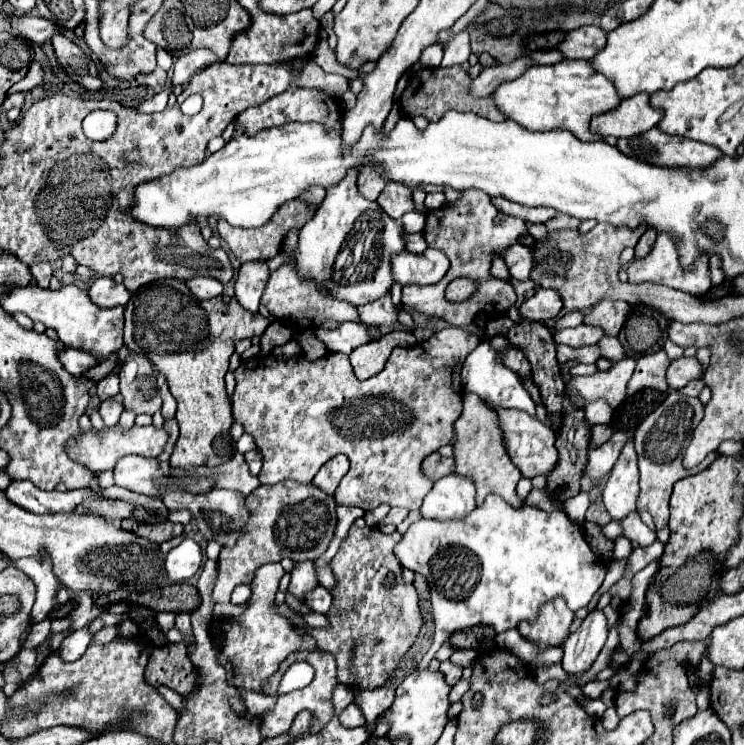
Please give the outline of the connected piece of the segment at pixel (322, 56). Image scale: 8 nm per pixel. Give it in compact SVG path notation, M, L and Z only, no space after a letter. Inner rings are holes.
M326 39L320 41L320 49L318 49L316 53L318 53L318 65L320 65L324 71L328 71L328 73L340 73L340 75L344 75L346 79L354 79L354 77L356 77L356 71L340 65L340 63L336 61L336 57L334 57L334 53L330 51Z

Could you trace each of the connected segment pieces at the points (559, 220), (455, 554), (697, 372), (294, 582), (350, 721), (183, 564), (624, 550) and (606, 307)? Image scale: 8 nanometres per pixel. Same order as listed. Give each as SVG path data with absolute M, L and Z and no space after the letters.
M556 213L556 219L550 219L546 223L548 229L576 229L580 225L580 219L574 219L564 213Z
M488 495L482 507L476 507L466 519L460 521L432 521L420 519L404 533L400 543L394 547L394 555L402 567L422 573L430 581L432 595L432 617L436 623L433 642L418 664L418 669L426 669L430 661L448 635L458 629L474 625L492 625L496 633L516 627L520 621L534 621L540 605L562 595L572 611L578 611L590 603L594 593L600 589L606 563L600 559L584 539L582 527L572 523L562 511L540 511L524 503L522 509L510 507L502 497Z
M680 357L670 363L666 371L666 383L670 389L680 391L686 387L692 379L698 379L702 375L702 365L698 363L696 357Z
M312 561L296 563L296 569L292 571L288 591L294 593L300 601L304 601L304 593L314 589L316 585L318 585L318 581L316 581L316 565Z
M348 705L340 715L338 715L338 719L340 719L340 723L344 723L344 727L348 727L348 729L354 729L354 727L360 727L360 717L364 717L362 715L362 711L360 711L360 707L358 705Z
M184 539L178 547L174 547L166 555L164 569L174 583L182 583L200 569L200 561L202 561L202 553L198 543L194 539Z
M621 536L615 539L614 545L614 559L624 559L628 558L632 553L632 545L631 542L625 537Z
M604 299L596 307L590 309L590 313L584 317L584 321L590 325L598 325L606 337L618 337L618 333L624 327L630 313L632 313L632 307L628 303Z

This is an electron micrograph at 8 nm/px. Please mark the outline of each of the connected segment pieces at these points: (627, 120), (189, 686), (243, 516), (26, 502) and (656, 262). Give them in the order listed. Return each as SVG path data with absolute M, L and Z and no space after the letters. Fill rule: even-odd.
M636 93L624 101L620 101L618 107L612 111L606 111L604 115L592 117L590 131L598 135L612 135L612 137L634 137L642 135L644 131L656 127L656 123L662 119L662 111L650 107L646 93Z
M184 643L156 647L146 665L144 681L152 687L170 687L182 697L196 691L196 667L188 659L188 647Z
M212 489L210 493L204 493L204 495L180 495L180 491L164 491L164 495L160 495L160 499L170 511L188 509L192 513L192 517L196 519L202 535L206 539L218 541L220 545L234 545L238 535L240 535L240 529L248 521L248 511L244 507L244 497L236 491Z
M12 481L4 491L10 503L24 507L32 513L72 513L86 497L94 497L92 489L74 489L74 491L42 491L30 481Z
M658 233L658 239L656 239L652 251L644 259L634 259L626 271L628 271L630 283L654 281L654 283L662 283L672 289L680 289L680 291L694 293L694 295L704 295L712 287L710 269L708 269L708 255L702 255L700 259L696 259L696 263L692 263L692 267L682 267L680 259L678 259L678 251L676 251L676 239L672 239L672 235L668 235L668 233Z

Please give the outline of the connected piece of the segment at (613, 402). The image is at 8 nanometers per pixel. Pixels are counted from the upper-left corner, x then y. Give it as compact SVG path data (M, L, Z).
M626 357L616 361L608 371L596 371L588 377L572 377L570 387L574 387L574 391L586 401L604 397L610 407L618 407L626 397L626 385L634 373L634 365L636 361Z

